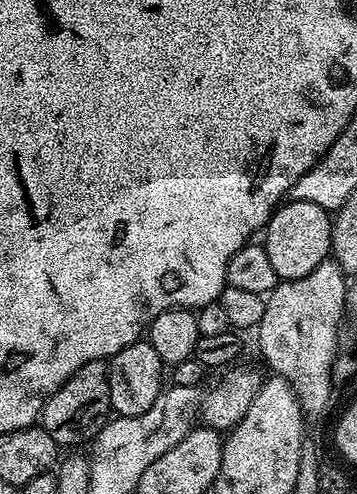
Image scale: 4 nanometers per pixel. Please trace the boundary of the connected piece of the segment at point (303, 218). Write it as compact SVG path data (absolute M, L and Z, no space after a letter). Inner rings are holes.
M292 199L273 211L268 218L268 225L262 232L262 245L266 249L266 257L270 257L270 265L274 265L277 280L306 277L326 258L332 249L333 216L310 201Z

